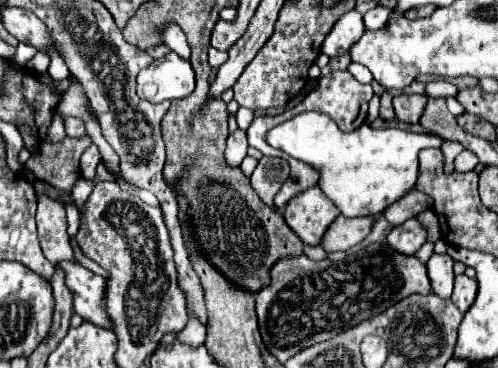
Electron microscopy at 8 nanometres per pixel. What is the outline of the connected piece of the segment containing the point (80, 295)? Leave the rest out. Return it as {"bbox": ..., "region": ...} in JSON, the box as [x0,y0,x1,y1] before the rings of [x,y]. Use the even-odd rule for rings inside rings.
{"bbox":[59,263,113,329],"region":[[[59,263],[67,275],[67,287],[73,293],[75,313],[81,315],[85,321],[113,329],[113,321],[107,315],[105,305],[105,281],[103,277],[95,275],[93,271],[85,269],[79,263]]]}

